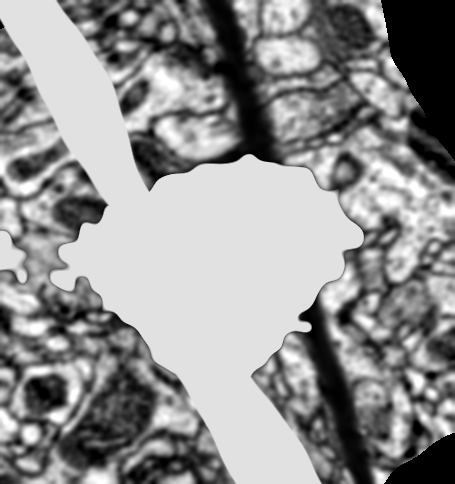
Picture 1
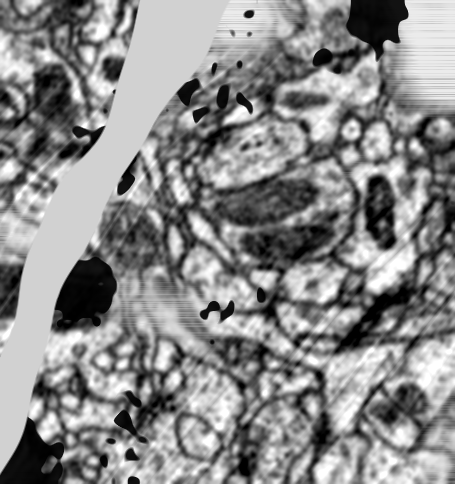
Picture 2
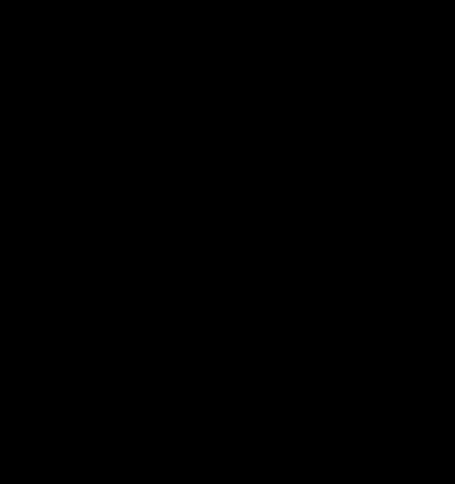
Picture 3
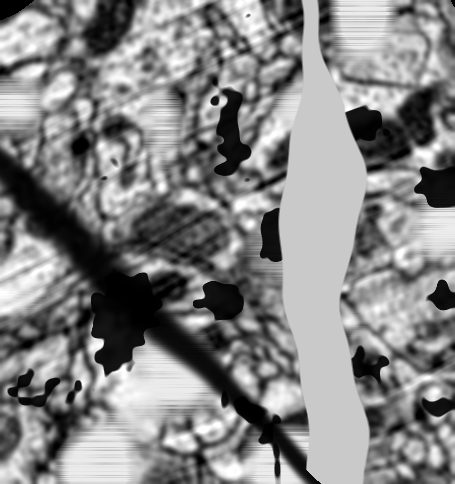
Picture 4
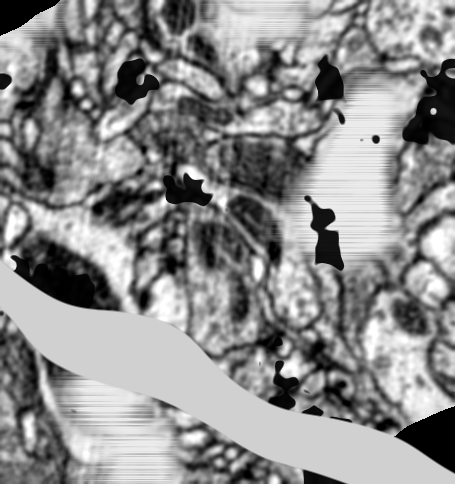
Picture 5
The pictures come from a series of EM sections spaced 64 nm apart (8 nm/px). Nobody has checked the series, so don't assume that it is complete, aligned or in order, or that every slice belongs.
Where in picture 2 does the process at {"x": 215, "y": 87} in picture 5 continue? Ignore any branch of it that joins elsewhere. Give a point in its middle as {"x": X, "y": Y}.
{"x": 26, "y": 239}

